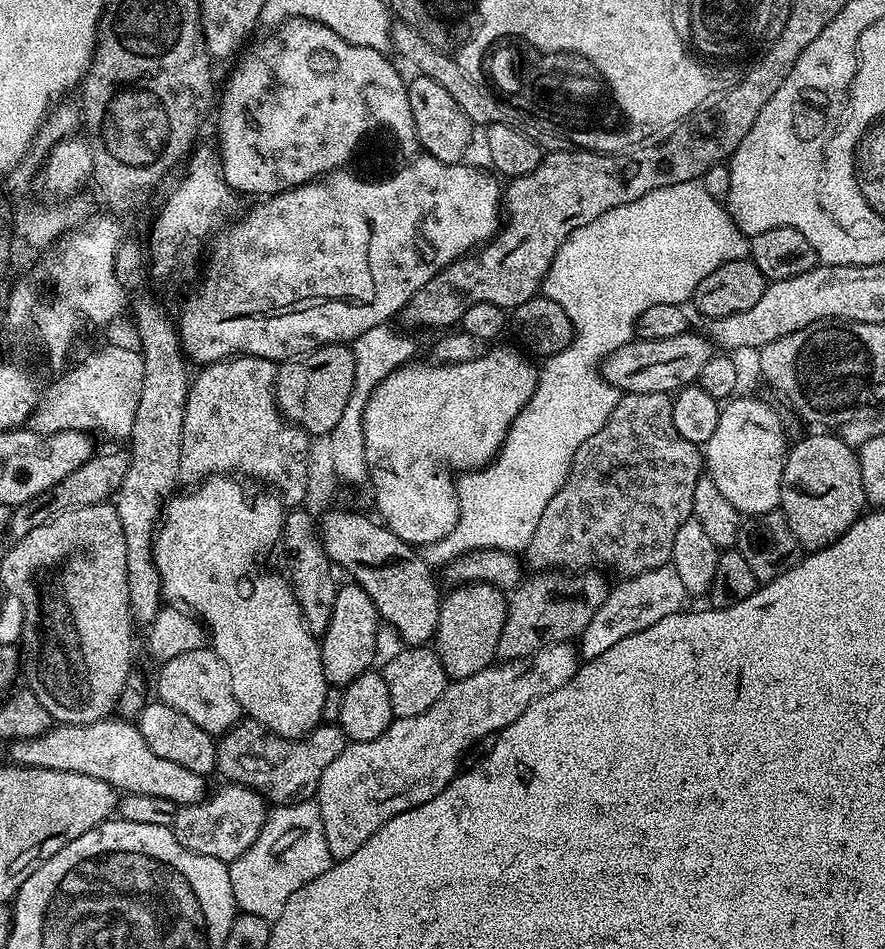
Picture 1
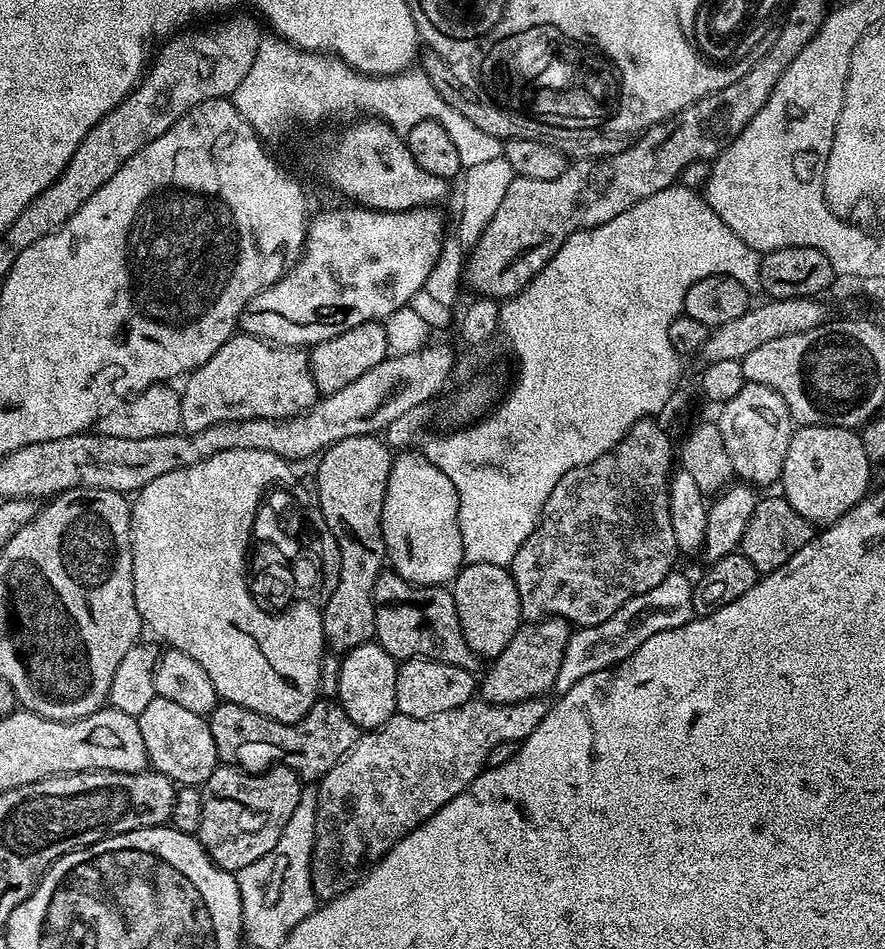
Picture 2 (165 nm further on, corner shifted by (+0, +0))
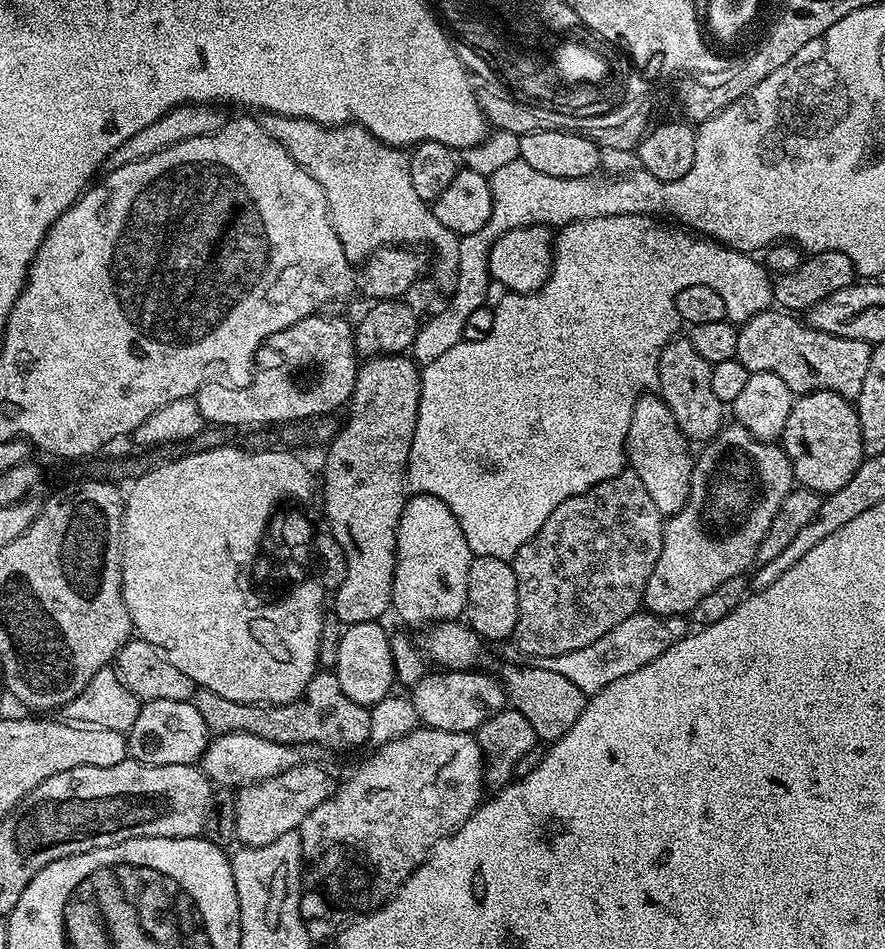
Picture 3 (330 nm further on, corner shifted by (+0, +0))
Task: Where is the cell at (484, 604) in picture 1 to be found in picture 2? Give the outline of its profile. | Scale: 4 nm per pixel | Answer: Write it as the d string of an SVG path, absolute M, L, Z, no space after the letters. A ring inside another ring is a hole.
M465 563L450 585L450 591L454 598L454 606L458 610L458 622L462 626L462 638L466 638L466 646L476 652L477 657L494 658L510 646L510 638L520 628L522 617L520 615L520 599L518 598L518 586L514 586L514 578L511 571L502 564L477 564Z

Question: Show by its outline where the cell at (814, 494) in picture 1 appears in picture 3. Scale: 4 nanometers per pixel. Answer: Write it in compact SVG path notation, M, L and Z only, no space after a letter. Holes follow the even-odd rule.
M833 392L803 393L793 403L790 418L786 418L782 447L790 458L799 487L821 494L842 490L866 458L855 403Z

